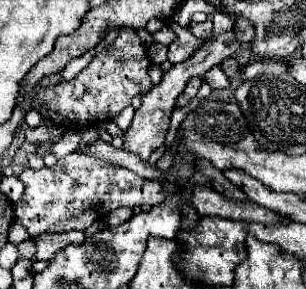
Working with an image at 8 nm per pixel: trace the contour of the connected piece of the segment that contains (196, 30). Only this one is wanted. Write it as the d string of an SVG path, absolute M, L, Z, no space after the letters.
M210 18L206 22L202 22L202 24L196 24L196 22L190 24L190 32L196 38L208 38L210 36L210 30L212 30L212 20Z

